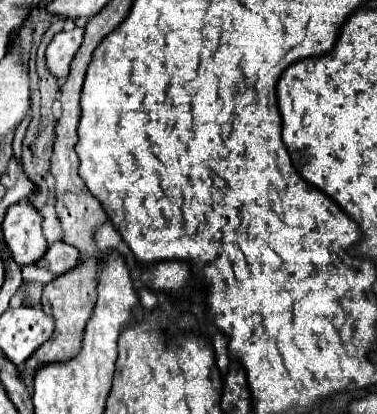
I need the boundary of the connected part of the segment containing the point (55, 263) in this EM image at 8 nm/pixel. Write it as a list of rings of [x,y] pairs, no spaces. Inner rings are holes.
[[[55,242],[47,248],[43,258],[39,258],[35,266],[45,268],[45,270],[53,272],[55,276],[59,276],[59,274],[65,274],[67,268],[73,268],[73,264],[77,262],[77,256],[79,256],[77,248],[73,248],[65,242]]]

